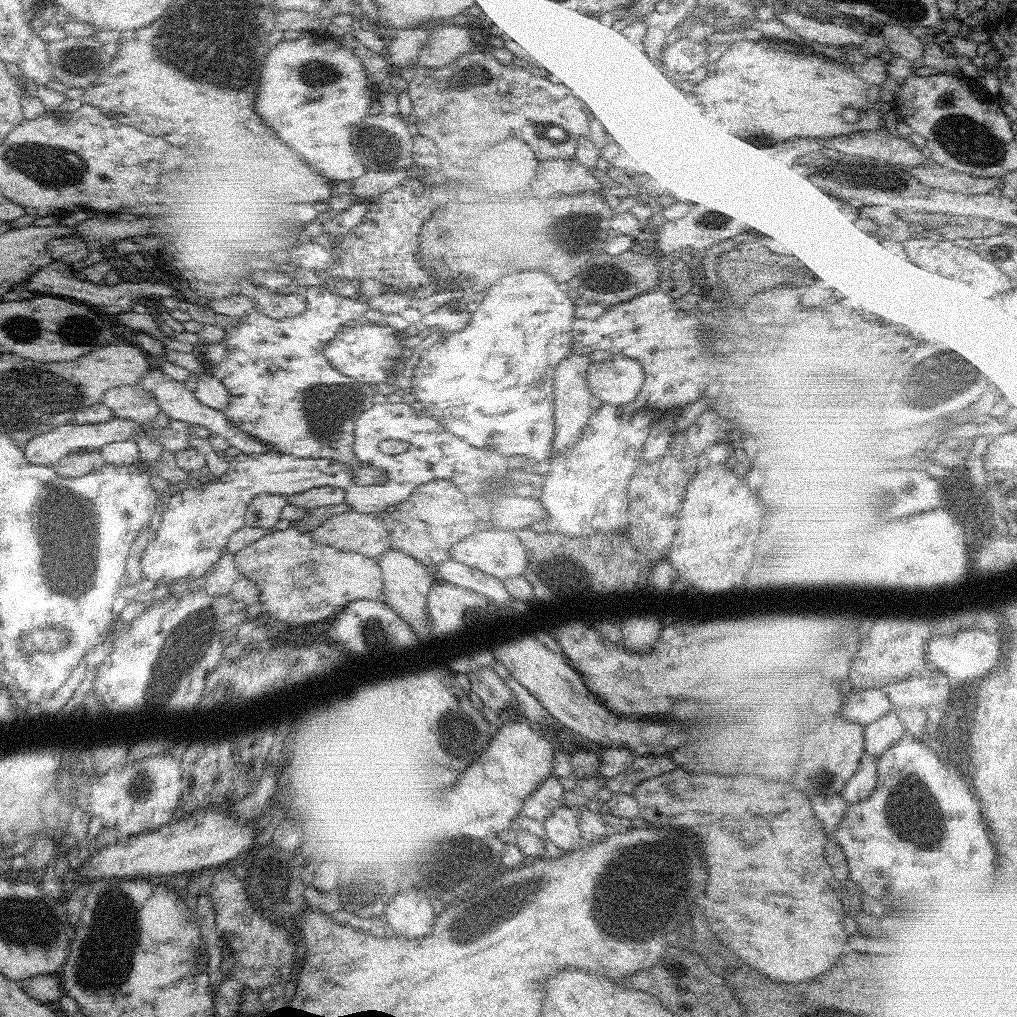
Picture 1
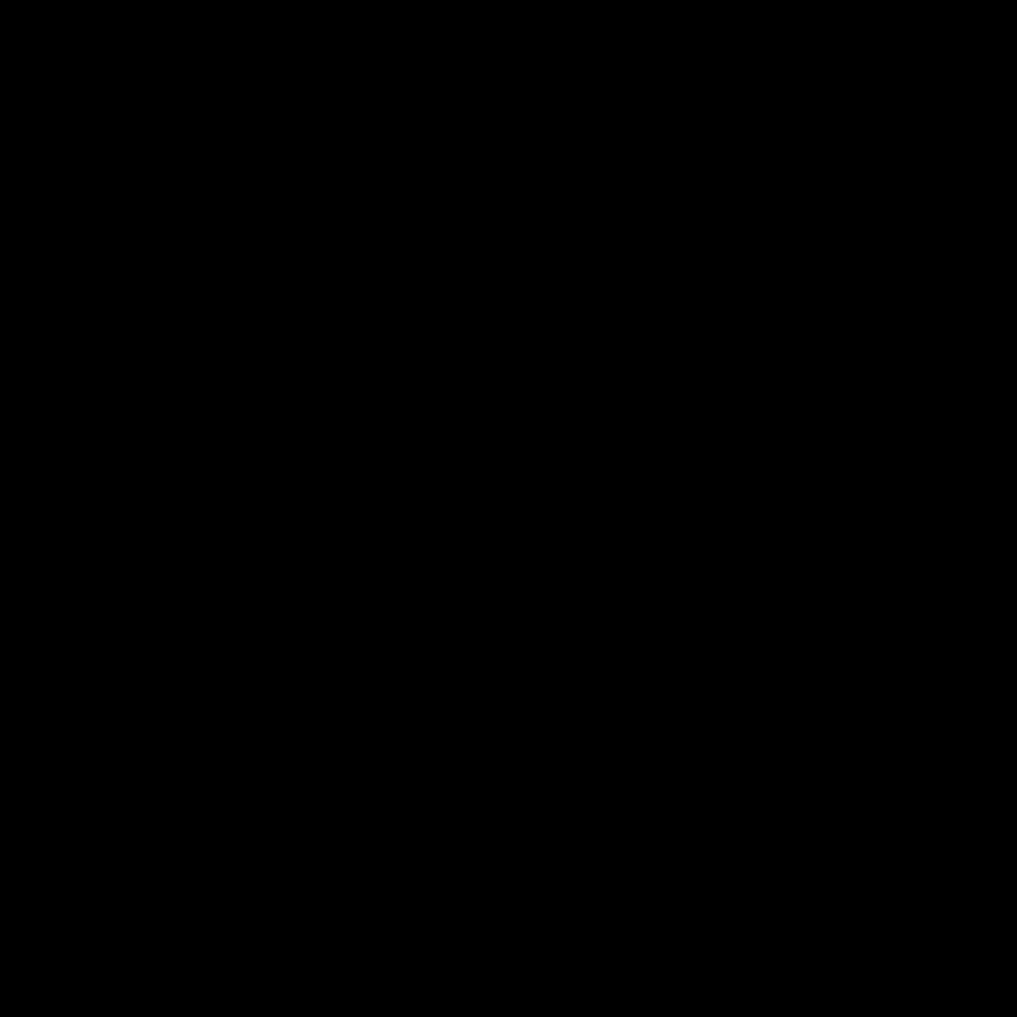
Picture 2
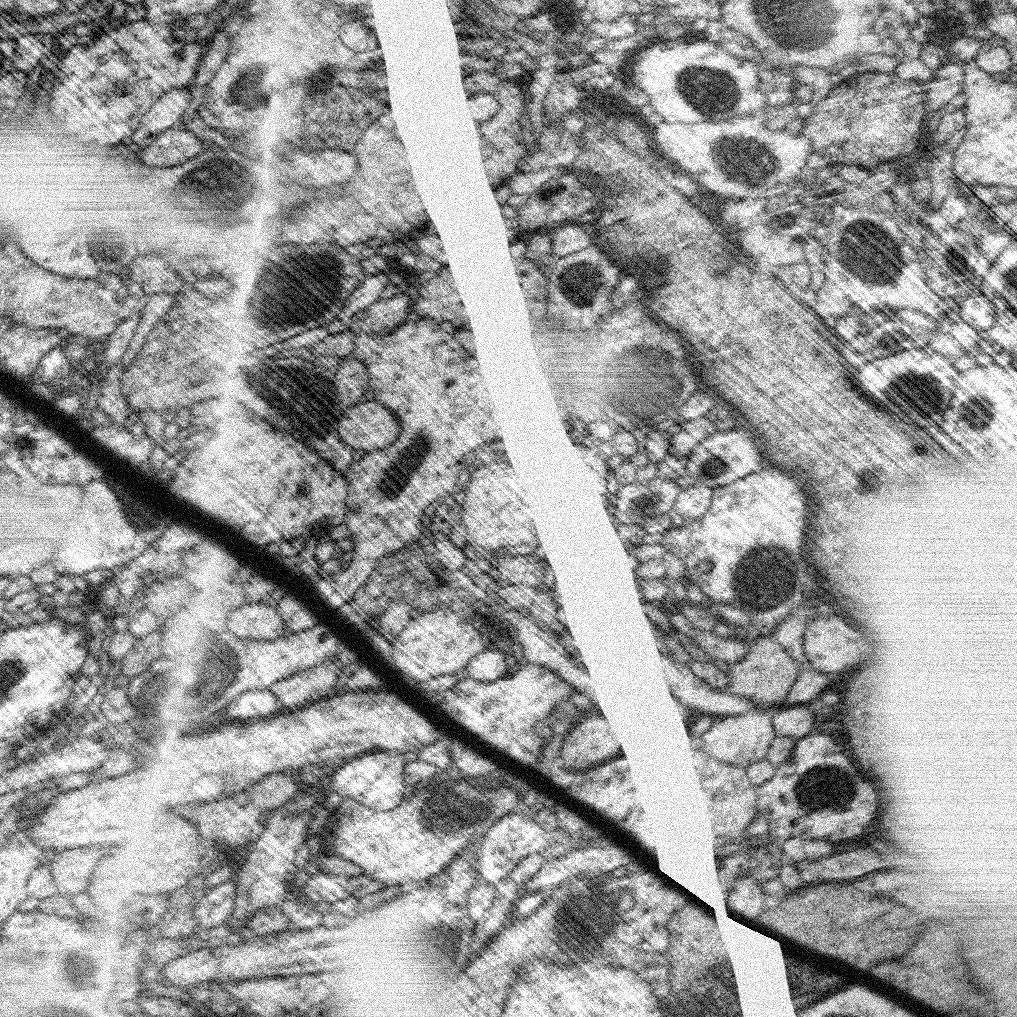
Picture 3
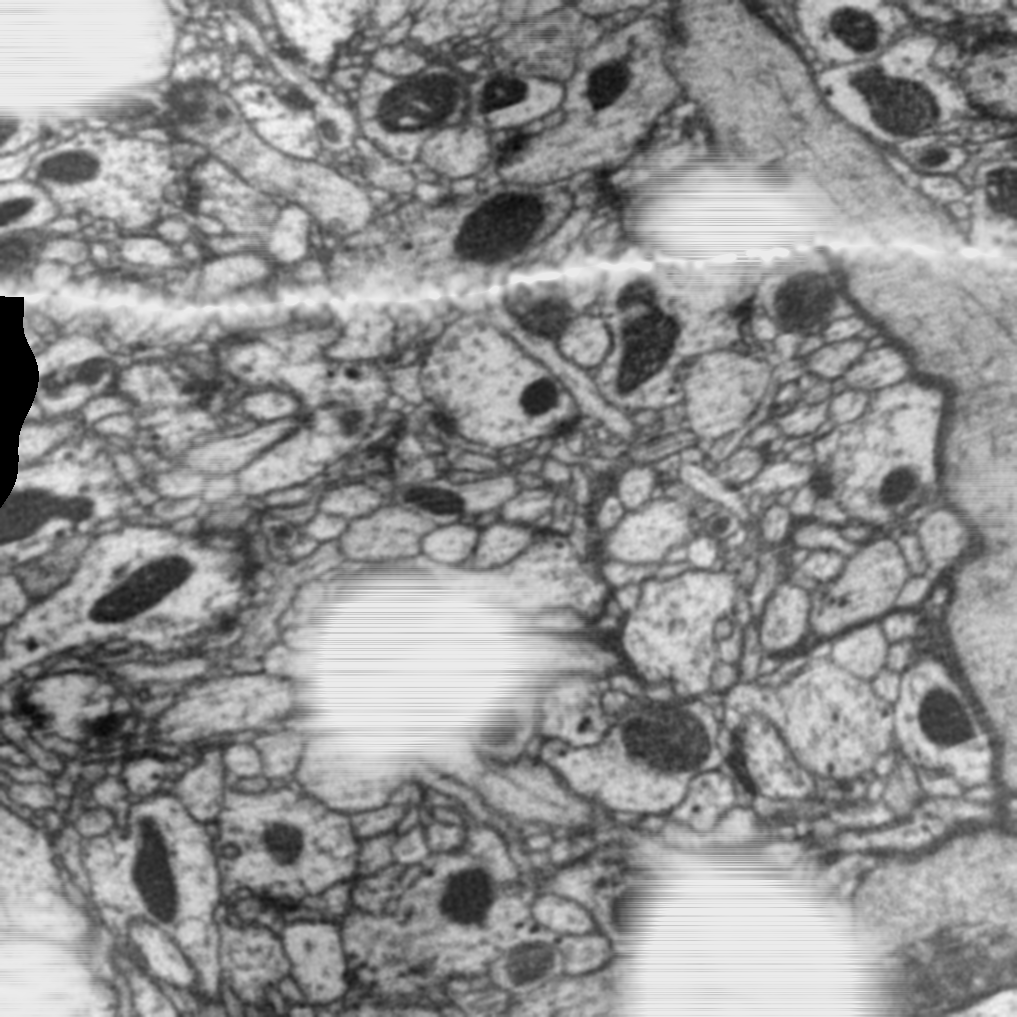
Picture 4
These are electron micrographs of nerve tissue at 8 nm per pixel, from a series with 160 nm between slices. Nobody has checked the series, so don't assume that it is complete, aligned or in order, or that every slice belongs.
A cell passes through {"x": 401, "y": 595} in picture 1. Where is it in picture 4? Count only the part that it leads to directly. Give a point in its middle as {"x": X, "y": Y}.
{"x": 450, "y": 544}

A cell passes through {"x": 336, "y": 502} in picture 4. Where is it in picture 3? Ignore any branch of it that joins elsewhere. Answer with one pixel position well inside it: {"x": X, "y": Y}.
{"x": 167, "y": 597}

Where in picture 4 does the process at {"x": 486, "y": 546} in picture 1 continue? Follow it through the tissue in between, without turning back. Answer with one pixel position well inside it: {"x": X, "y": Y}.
{"x": 499, "y": 542}

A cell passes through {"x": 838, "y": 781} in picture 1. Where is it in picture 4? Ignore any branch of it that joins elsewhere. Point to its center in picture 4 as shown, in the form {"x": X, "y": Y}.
{"x": 862, "y": 651}

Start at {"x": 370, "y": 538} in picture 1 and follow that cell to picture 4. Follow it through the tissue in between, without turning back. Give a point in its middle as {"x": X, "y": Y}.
{"x": 391, "y": 534}

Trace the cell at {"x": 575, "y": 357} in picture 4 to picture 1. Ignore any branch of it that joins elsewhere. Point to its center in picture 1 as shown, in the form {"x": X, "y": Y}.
{"x": 617, "y": 379}

